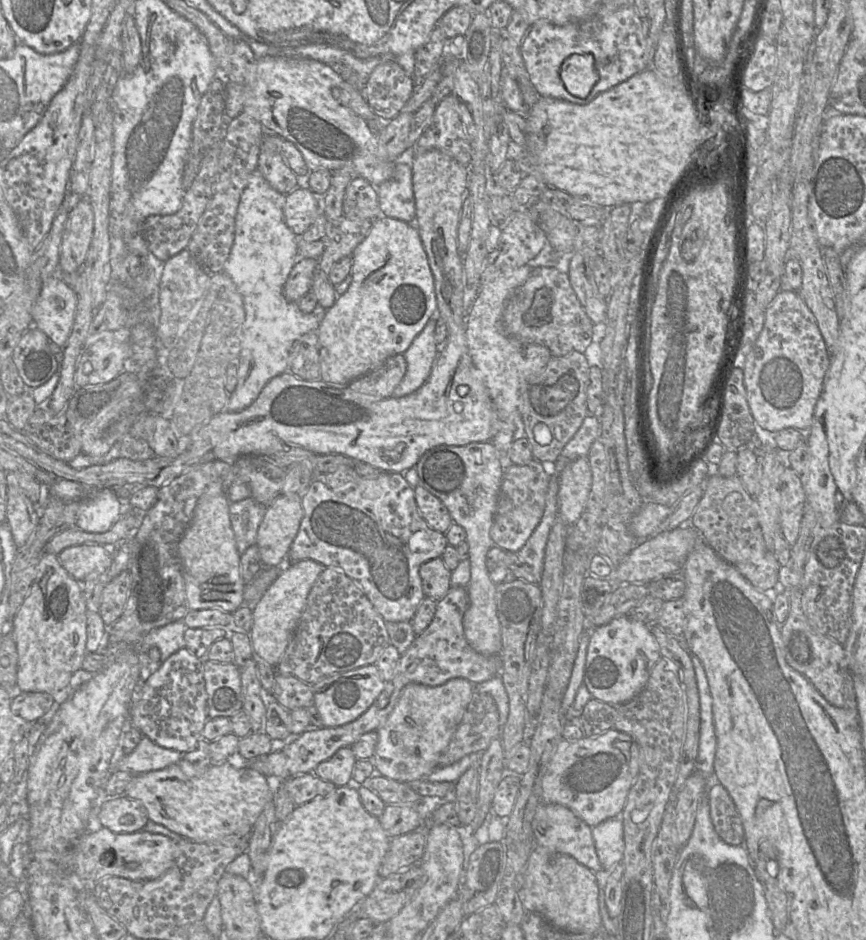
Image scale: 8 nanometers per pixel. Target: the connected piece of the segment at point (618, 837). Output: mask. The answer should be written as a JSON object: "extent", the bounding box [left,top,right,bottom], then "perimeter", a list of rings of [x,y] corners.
{"extent":[592,817,624,873],"perimeter":[[[613,817],[592,827],[596,853],[605,873],[611,872],[622,862],[624,853],[623,822]]]}

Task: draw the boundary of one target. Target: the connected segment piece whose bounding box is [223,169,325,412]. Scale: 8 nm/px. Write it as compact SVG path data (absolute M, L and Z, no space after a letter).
M256 169L245 187L238 205L235 217L235 237L233 246L223 272L236 285L242 296L245 320L241 340L241 351L238 357L238 381L235 390L229 394L228 403L224 410L241 411L250 406L259 396L264 386L274 377L288 372L293 359L293 350L305 334L317 331L322 314L325 310L305 314L300 311L297 303L288 301L283 294L284 284L299 259L298 237L285 223L284 206L286 195L274 190Z

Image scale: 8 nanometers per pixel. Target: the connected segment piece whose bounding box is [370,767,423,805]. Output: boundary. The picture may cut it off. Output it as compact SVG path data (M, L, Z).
M374 767L374 774L370 777L371 780L371 790L374 791L384 803L387 804L407 804L420 802L423 796L415 792L408 783L403 783L400 781L395 781L393 779L384 777L380 774L376 774Z

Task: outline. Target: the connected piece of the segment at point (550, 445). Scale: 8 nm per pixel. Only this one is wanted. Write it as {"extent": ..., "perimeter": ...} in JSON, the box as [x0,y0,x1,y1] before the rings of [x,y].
{"extent":[518,351,589,465],"perimeter":[[[574,351],[565,356],[552,356],[546,366],[540,372],[529,375],[520,388],[518,411],[522,419],[523,434],[529,440],[533,458],[543,465],[552,465],[557,461],[565,445],[589,415],[586,403],[589,370],[584,353]]]}

